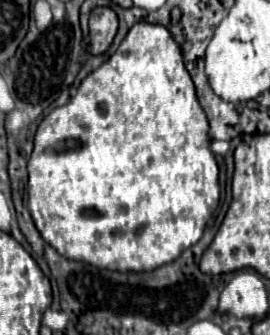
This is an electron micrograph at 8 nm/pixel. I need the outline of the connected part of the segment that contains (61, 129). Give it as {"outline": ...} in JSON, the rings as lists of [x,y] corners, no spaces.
{"outline":[[[148,22],[134,24],[126,34],[126,38],[122,40],[122,44],[118,46],[118,50],[100,68],[96,68],[82,80],[78,94],[66,106],[60,106],[54,112],[50,112],[38,126],[38,132],[34,138],[34,152],[28,160],[28,174],[30,174],[28,210],[34,218],[38,232],[62,256],[92,264],[96,268],[120,270],[120,272],[144,272],[176,260],[186,248],[190,248],[200,240],[200,236],[204,234],[206,222],[210,220],[212,212],[218,208],[218,200],[220,200],[218,164],[210,150],[208,128],[210,124],[196,98],[196,88],[184,66],[184,54],[180,50],[180,44],[164,26],[148,24]]]}

